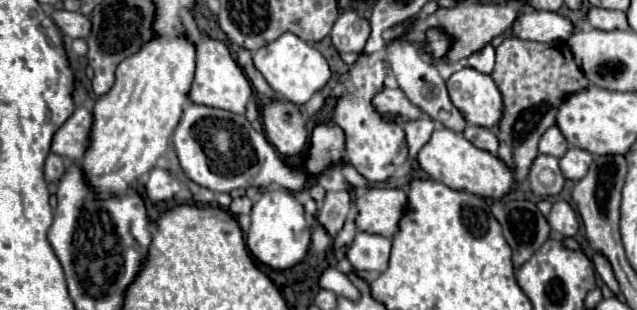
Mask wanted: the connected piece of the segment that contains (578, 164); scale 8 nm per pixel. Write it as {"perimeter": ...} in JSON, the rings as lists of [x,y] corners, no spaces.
{"perimeter":[[[571,147],[559,161],[559,167],[561,167],[561,173],[565,179],[571,179],[571,181],[579,181],[587,175],[587,169],[591,165],[593,157],[591,153],[583,151],[583,149],[575,149]]]}

